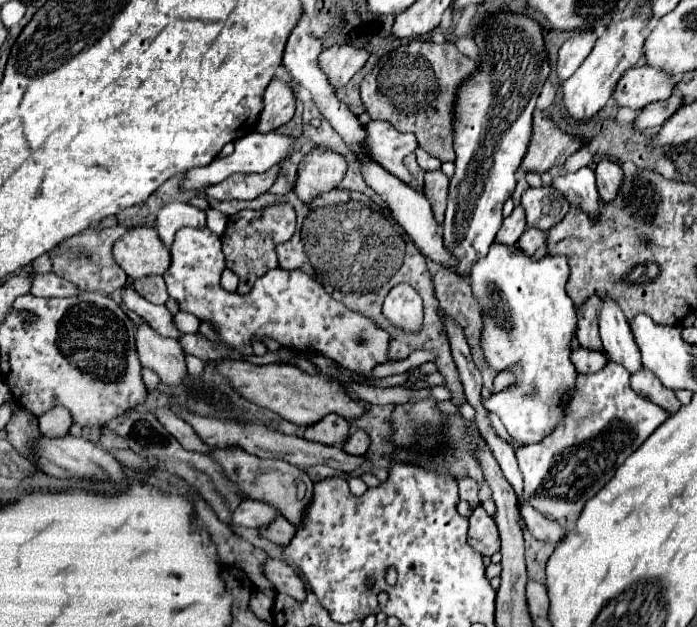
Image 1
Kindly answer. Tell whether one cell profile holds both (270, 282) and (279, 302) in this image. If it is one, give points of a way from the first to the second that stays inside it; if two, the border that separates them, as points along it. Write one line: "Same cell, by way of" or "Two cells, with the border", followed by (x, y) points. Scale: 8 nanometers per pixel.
Same cell, by way of (274, 292)

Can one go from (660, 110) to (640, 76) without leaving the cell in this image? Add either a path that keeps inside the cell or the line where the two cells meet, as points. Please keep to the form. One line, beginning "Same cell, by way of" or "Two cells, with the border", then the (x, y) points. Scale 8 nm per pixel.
Two cells, with the border (641, 110), (645, 105), (655, 101), (669, 99), (674, 92)

